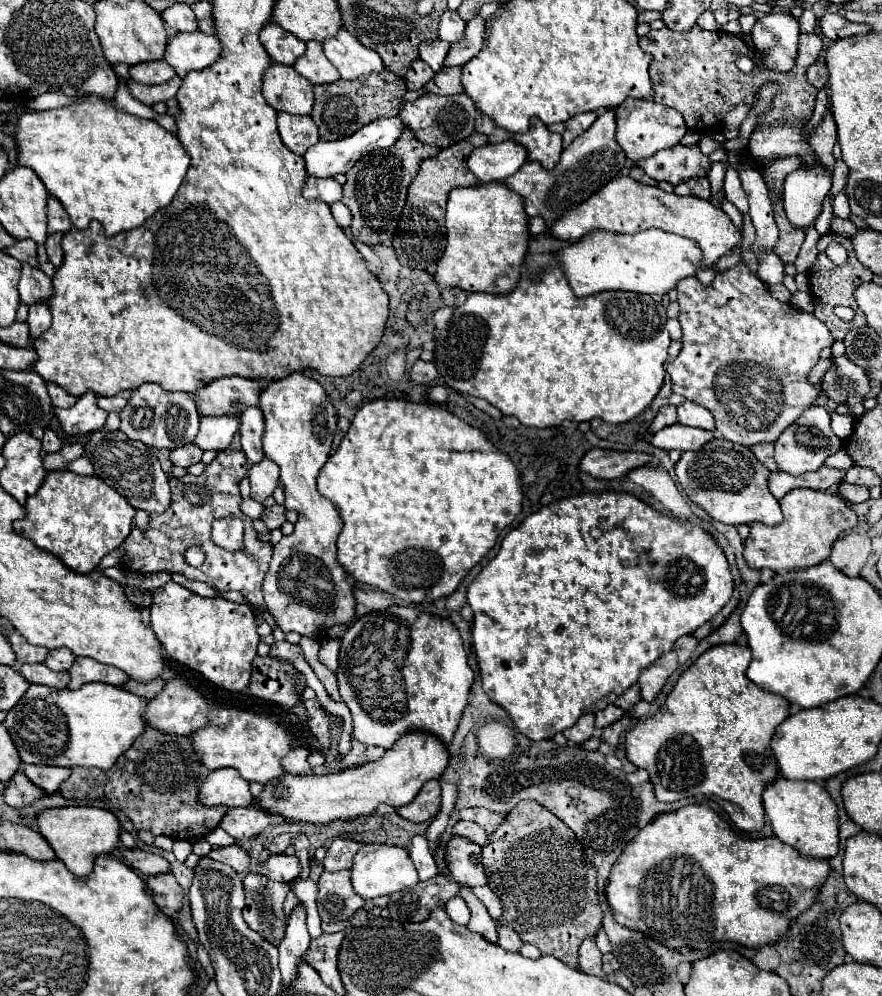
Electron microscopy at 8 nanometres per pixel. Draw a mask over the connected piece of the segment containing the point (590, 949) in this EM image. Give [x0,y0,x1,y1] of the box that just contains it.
[578,937,604,977]

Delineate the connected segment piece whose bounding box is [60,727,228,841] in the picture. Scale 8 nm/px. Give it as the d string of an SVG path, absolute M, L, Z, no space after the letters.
M148 727L144 735L130 747L124 755L118 757L116 765L108 771L102 769L86 769L86 767L74 767L72 775L62 783L60 793L64 799L68 799L70 805L88 805L92 801L102 801L110 809L122 811L136 827L136 831L146 829L152 835L170 835L172 839L192 839L200 835L208 835L216 825L222 821L226 807L206 807L198 803L198 791L200 791L200 767L198 755L194 755L194 747L190 737L182 735L168 735L158 729Z

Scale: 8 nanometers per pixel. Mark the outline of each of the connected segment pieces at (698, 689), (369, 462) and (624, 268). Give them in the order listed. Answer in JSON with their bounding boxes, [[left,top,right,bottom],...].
[[626,643,790,833],[318,399,522,603],[556,229,700,297]]

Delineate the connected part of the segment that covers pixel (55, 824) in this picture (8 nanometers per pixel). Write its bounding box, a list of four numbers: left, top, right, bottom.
[38,807,122,877]

